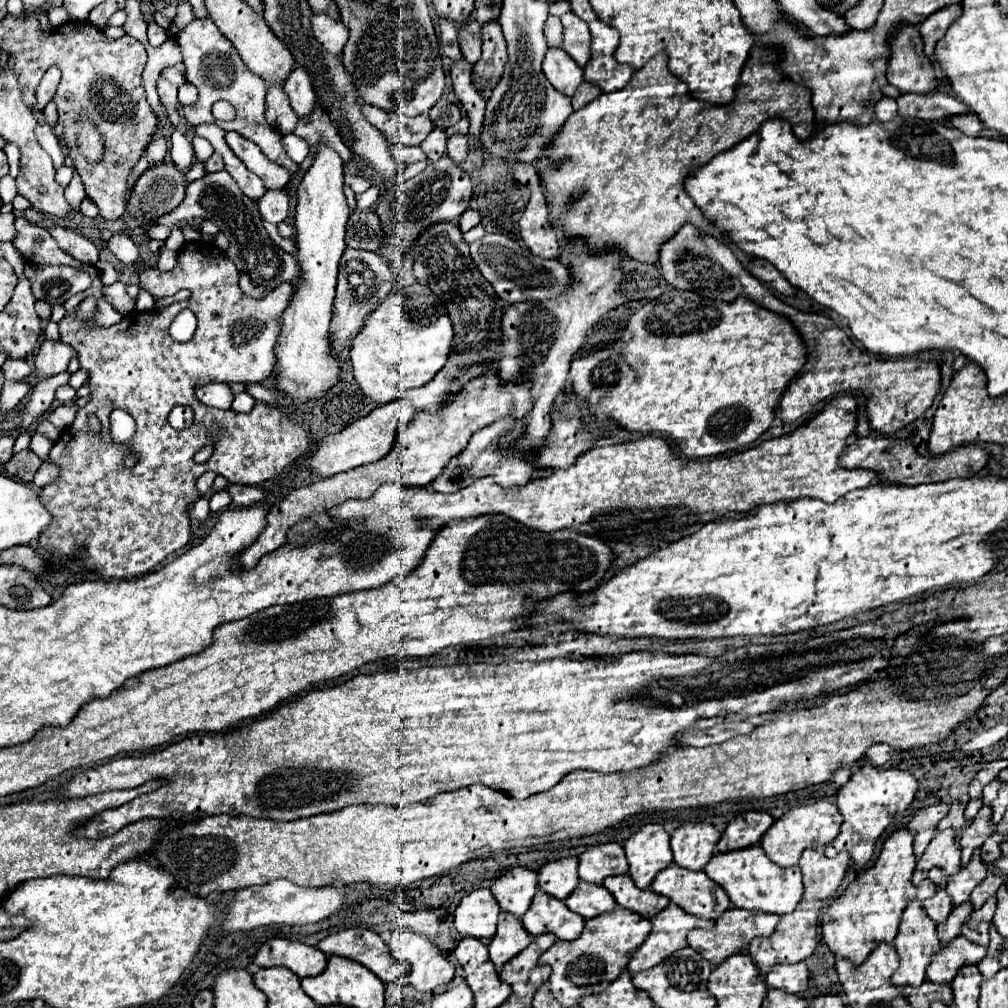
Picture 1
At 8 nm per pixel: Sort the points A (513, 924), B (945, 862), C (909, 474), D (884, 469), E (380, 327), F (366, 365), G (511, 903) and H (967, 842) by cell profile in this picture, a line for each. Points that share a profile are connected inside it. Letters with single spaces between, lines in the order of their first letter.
A
B
C D
E F
G
H

